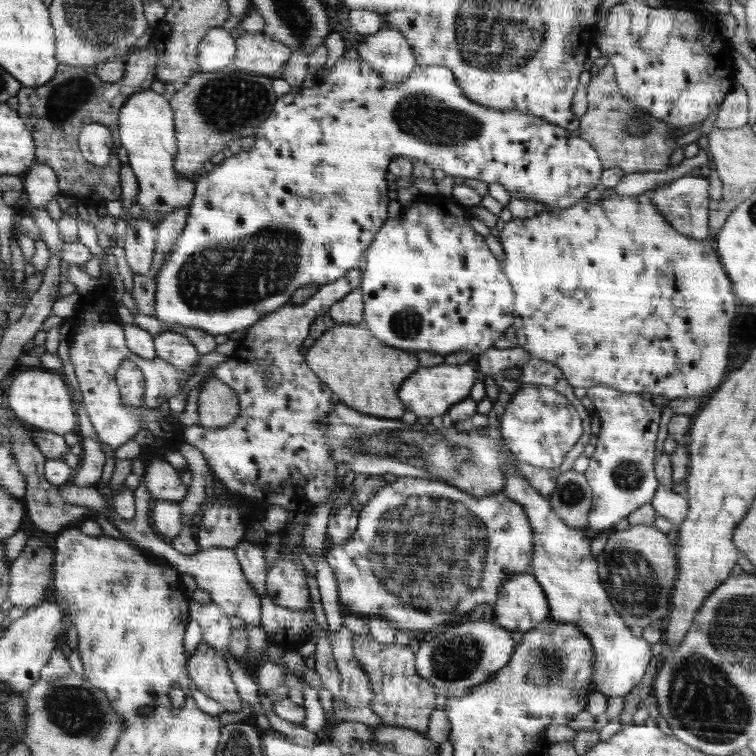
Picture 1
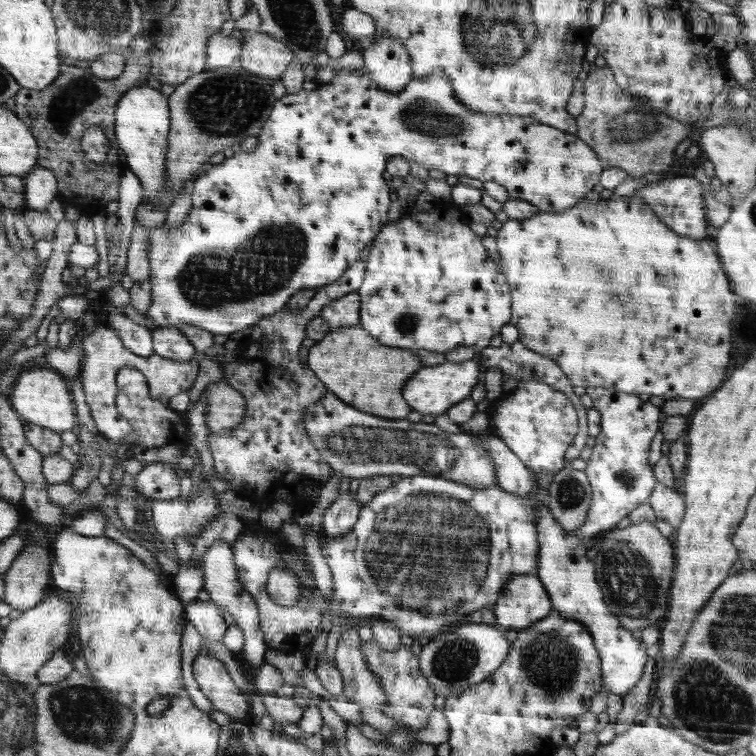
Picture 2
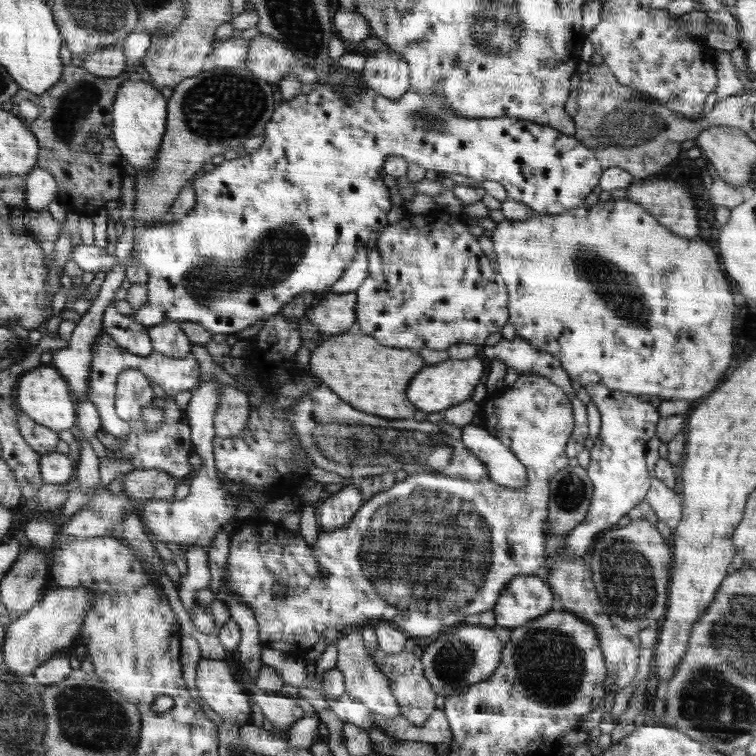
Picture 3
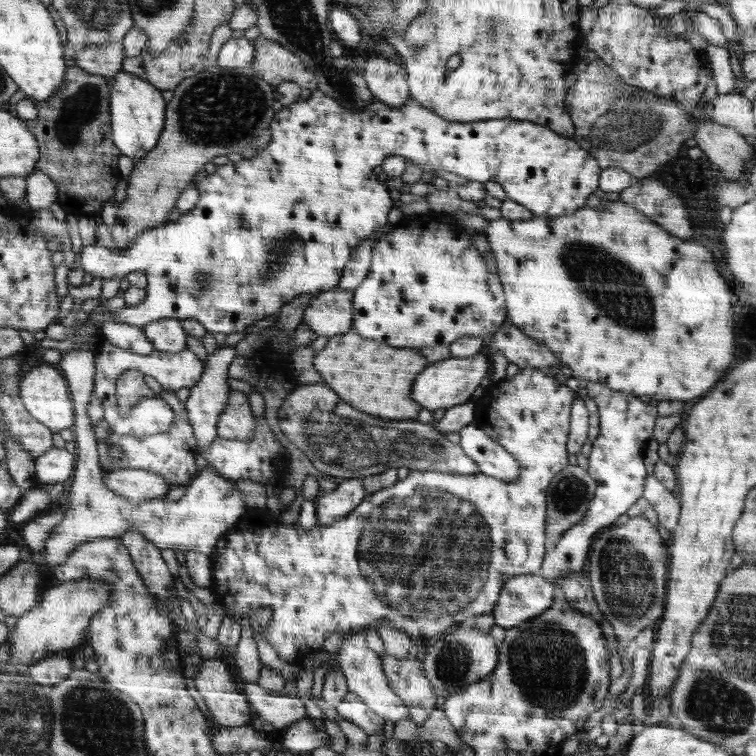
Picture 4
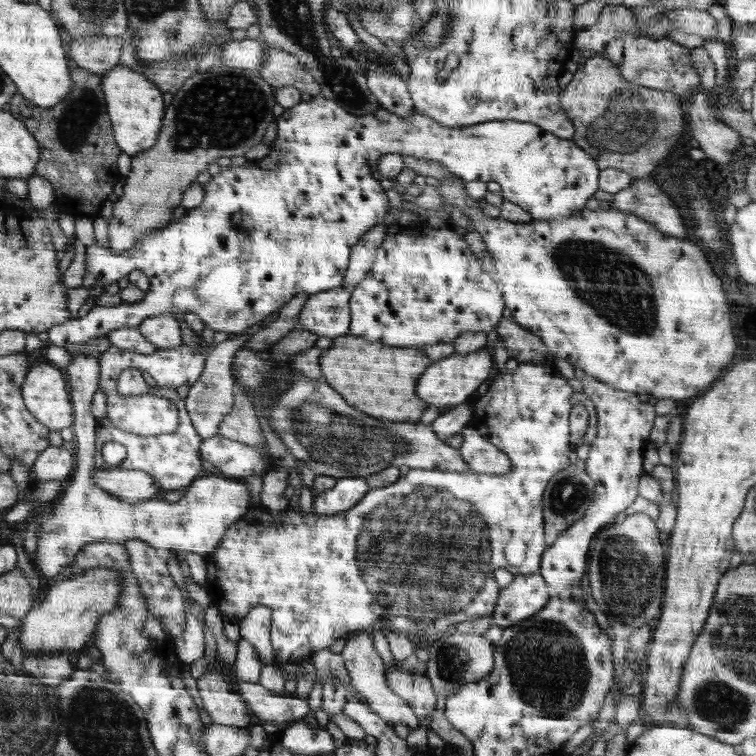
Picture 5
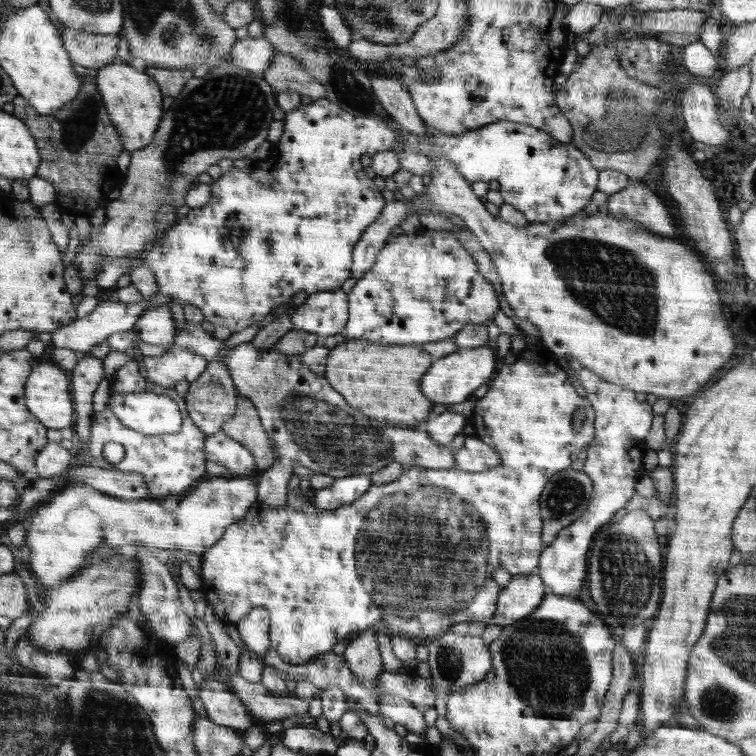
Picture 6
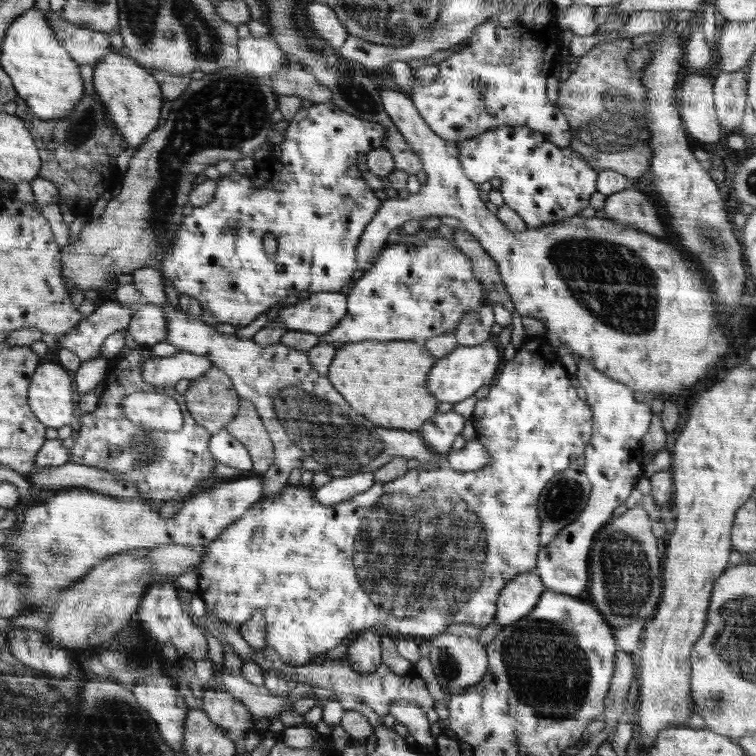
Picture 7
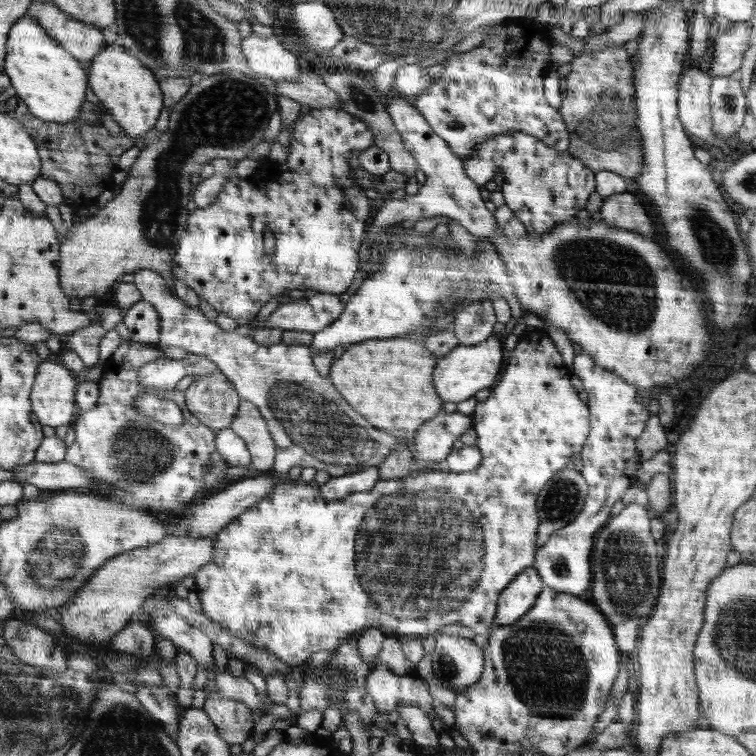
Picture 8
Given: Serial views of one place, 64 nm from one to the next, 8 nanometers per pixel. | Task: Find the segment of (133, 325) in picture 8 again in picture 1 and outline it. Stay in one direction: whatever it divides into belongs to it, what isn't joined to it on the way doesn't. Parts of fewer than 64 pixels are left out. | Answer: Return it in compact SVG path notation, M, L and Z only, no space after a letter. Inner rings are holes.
M162 332L154 337L153 342L156 355L178 369L184 370L200 358L197 348L178 332Z

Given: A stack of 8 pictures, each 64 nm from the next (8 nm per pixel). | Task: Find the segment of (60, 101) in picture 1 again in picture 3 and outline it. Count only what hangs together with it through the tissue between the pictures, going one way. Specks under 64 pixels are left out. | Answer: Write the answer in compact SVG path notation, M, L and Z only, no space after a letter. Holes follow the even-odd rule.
M75 62L65 66L61 80L45 94L38 96L28 90L19 89L10 98L10 112L19 118L22 118L19 108L22 100L30 100L40 108L38 118L30 120L29 128L34 130L34 134L38 134L38 142L42 142L44 158L42 162L37 162L36 168L51 171L58 187L56 202L67 212L92 219L108 202L119 200L124 172L123 156L113 139L113 100L122 88L122 81L139 78L138 68L128 66L126 72L120 76L99 77ZM90 138L100 140L102 149L98 155L90 153L86 147Z

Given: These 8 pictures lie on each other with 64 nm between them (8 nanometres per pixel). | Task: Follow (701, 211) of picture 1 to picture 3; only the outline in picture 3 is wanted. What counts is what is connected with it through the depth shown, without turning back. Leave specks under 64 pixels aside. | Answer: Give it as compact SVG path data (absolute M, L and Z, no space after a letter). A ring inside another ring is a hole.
M666 180L635 181L628 187L625 198L637 203L644 211L648 211L661 226L668 227L673 234L682 234L681 237L690 239L696 239L698 236L698 220L696 220L694 202L682 184L666 182Z

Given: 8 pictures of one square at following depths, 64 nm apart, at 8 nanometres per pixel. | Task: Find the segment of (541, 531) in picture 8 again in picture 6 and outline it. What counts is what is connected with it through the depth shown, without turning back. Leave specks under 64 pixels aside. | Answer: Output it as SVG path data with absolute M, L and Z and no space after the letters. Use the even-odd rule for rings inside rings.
M572 467L566 470L559 470L546 483L540 495L540 516L543 520L542 542L548 546L556 535L570 524L578 521L588 508L593 493L593 483L590 478L579 470Z

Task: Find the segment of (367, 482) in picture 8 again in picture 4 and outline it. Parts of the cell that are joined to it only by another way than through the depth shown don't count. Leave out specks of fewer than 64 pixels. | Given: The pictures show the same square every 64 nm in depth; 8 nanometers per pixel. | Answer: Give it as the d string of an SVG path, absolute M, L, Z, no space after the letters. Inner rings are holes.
M344 479L328 493L321 493L316 504L317 521L332 523L352 513L365 500L366 488L360 479Z

